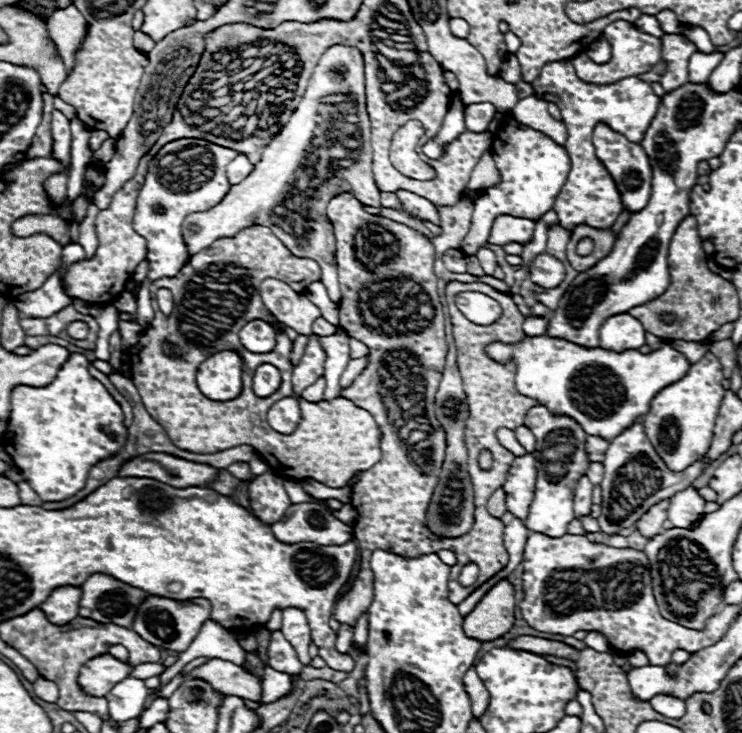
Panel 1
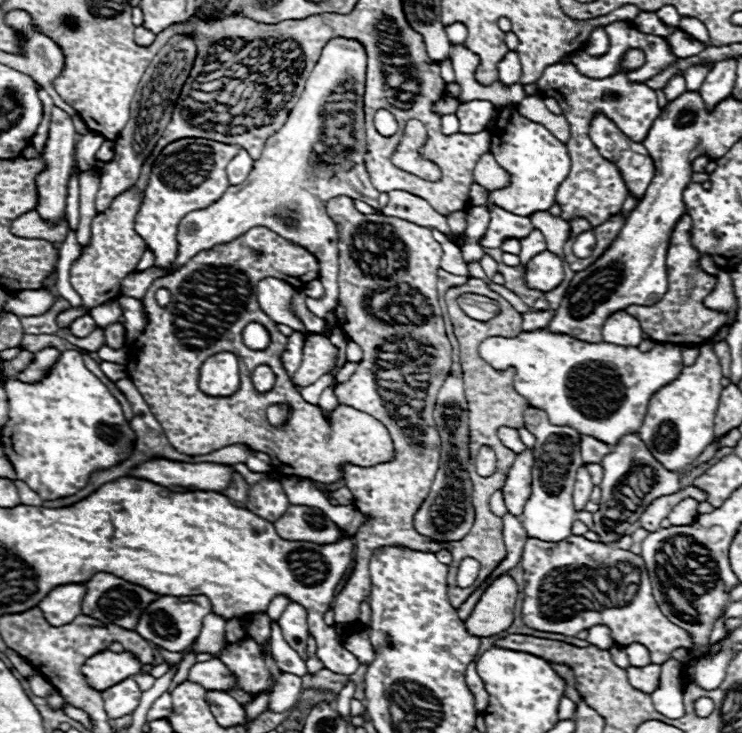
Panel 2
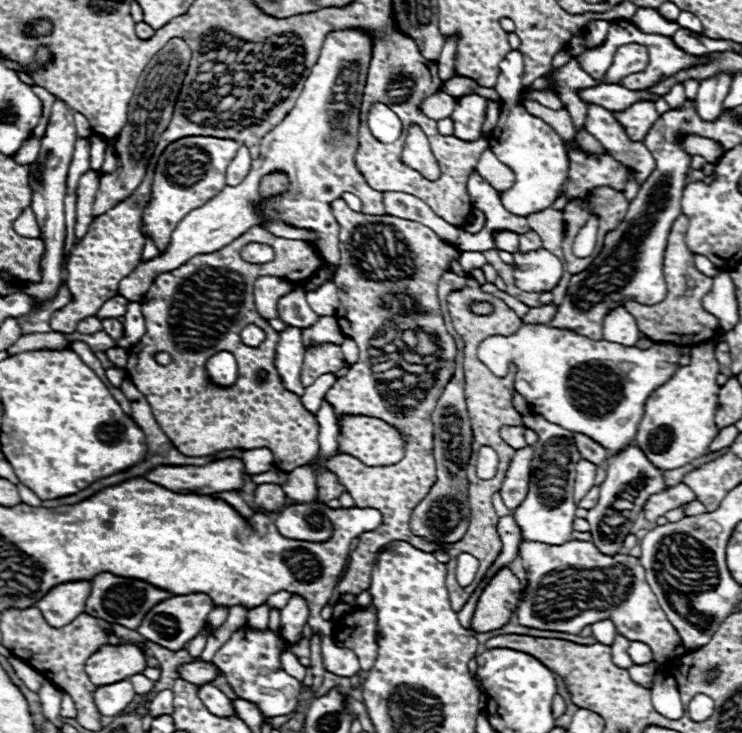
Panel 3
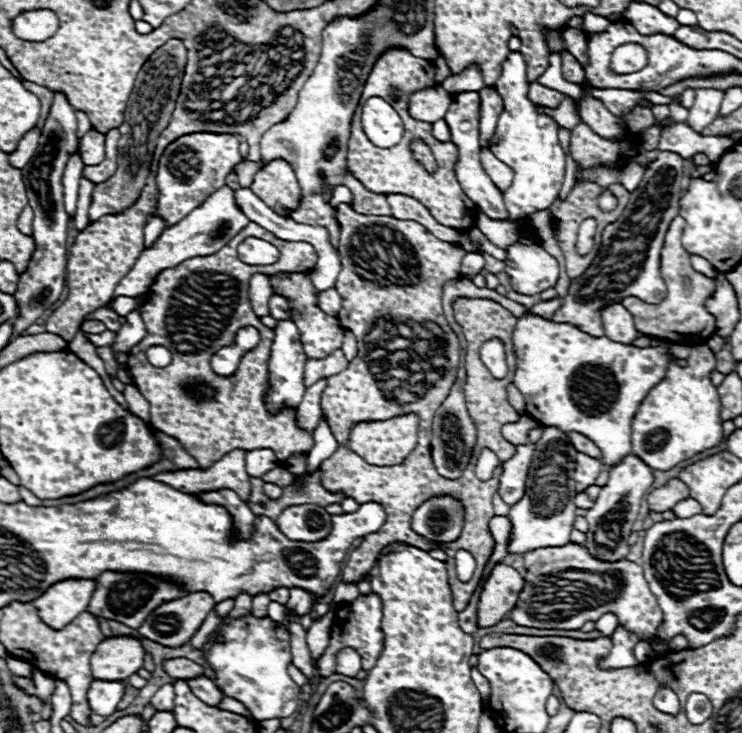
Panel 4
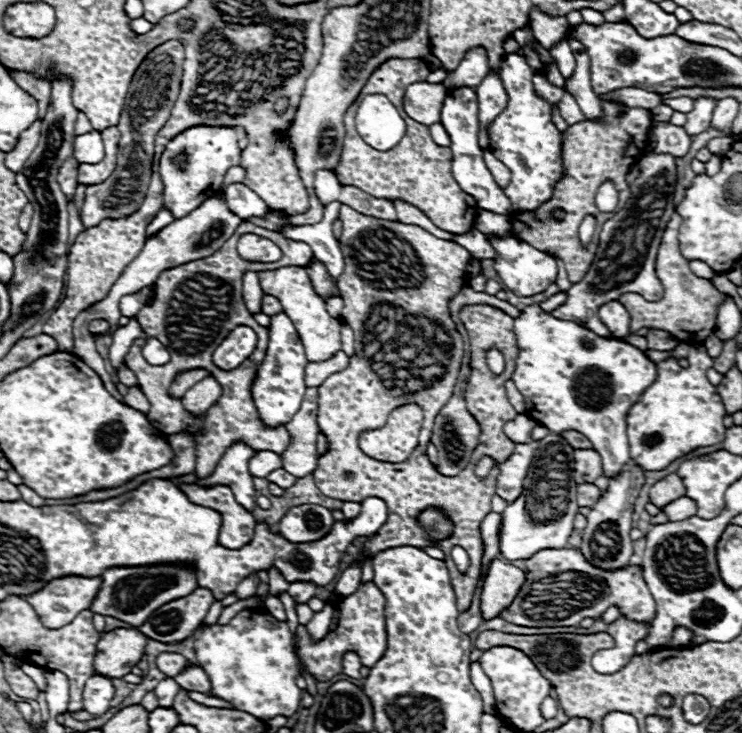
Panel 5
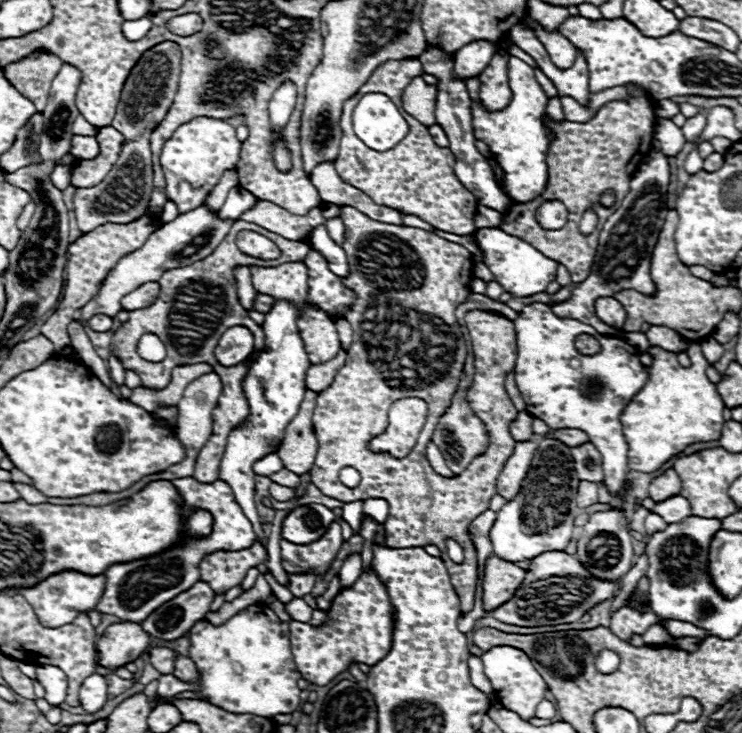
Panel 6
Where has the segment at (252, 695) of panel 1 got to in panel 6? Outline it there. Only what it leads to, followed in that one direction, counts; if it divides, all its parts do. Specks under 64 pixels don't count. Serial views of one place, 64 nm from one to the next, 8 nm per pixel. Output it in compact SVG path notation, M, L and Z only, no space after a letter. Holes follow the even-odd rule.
M156 646L148 652L148 662L160 672L160 674L172 674L174 672L174 658L176 654L168 648Z

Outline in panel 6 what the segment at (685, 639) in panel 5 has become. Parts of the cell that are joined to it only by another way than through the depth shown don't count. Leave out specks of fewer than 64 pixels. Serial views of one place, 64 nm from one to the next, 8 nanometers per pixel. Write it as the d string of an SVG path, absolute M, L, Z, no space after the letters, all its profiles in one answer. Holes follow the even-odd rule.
M666 620L664 622L664 628L670 632L670 636L674 638L684 638L684 636L692 636L692 638L698 638L698 640L704 640L708 636L706 630L694 626L694 624L686 624L682 620Z

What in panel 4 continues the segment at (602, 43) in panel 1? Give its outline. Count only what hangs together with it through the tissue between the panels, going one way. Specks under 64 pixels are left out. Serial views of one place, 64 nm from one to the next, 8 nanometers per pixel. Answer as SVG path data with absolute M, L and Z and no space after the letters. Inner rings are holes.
M584 14L584 30L586 32L602 32L610 24L608 18L598 14Z

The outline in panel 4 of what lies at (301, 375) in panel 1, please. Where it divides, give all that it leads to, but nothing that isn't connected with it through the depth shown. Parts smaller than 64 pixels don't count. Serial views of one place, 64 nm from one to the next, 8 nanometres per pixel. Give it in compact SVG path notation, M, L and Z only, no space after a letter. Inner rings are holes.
M336 350L336 352L332 352L330 356L326 356L322 360L308 360L306 370L304 370L304 384L312 386L320 378L334 376L334 374L346 370L346 368L348 368L348 360L344 358L342 350Z

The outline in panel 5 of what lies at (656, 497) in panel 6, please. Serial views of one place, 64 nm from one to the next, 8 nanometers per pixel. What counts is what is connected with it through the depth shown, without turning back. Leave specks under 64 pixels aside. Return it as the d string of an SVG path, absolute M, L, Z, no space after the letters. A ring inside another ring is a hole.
M668 474L666 478L658 480L652 488L650 488L650 502L656 504L658 508L664 508L666 504L670 504L672 500L680 498L686 494L686 488L682 484L682 480L676 474Z

